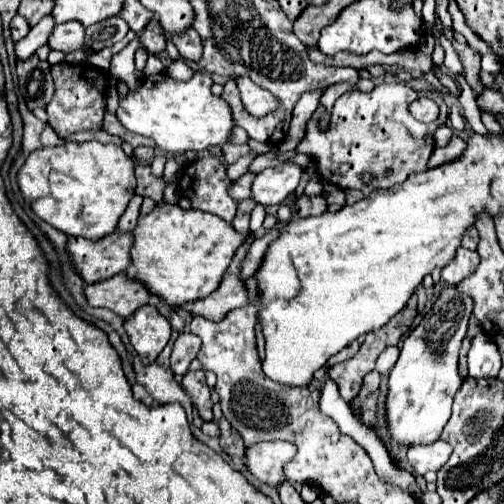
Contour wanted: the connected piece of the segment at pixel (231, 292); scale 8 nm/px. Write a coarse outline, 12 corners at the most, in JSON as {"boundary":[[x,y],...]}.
{"boundary":[[255,237],[235,253],[221,285],[203,299],[183,305],[193,317],[221,321],[247,305],[241,261]]}

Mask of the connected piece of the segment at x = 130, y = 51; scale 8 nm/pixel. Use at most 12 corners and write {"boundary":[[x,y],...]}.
{"boundary":[[139,37],[113,56],[109,73],[129,87],[139,87],[135,69]]}

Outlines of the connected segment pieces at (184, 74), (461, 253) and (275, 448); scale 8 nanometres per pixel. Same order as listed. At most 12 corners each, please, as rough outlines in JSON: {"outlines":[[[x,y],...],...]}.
{"outlines":[[[185,62],[166,66],[164,73],[175,80],[188,81],[195,72]],[[459,247],[441,269],[441,279],[457,285],[479,265],[475,251]],[[257,443],[245,449],[245,465],[259,481],[275,487],[295,445]]]}

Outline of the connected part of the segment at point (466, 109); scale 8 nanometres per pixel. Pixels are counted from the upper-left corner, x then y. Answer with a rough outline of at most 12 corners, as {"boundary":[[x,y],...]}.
{"boundary":[[457,75],[461,95],[459,111],[469,129],[477,135],[487,135],[481,123],[481,111],[473,91],[463,76]]}

